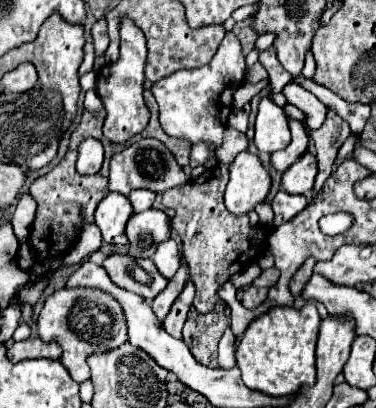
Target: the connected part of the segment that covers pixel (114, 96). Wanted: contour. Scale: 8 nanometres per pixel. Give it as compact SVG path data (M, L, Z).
M122 18L120 20L120 56L116 62L110 62L100 68L98 84L96 84L96 92L108 112L106 122L104 122L104 136L112 142L124 144L148 126L150 112L142 98L144 64L146 64L146 38L142 30L134 24L134 20Z

